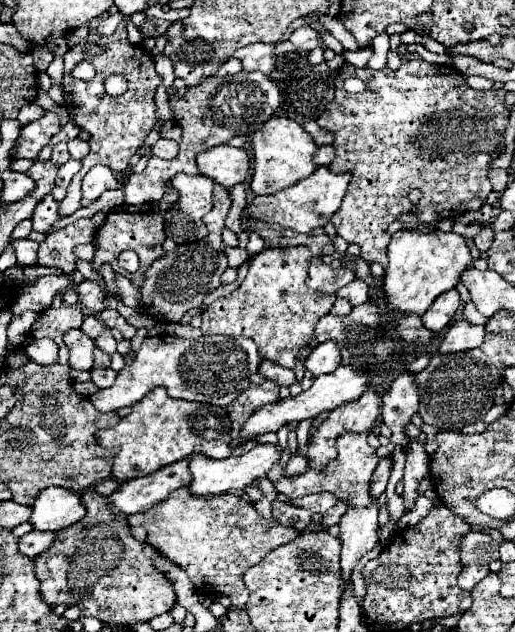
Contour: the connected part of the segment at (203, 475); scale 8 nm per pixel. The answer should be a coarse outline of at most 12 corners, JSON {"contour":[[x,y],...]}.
{"contour":[[271,444],[223,460],[189,456],[189,492],[247,488],[279,460]]}

